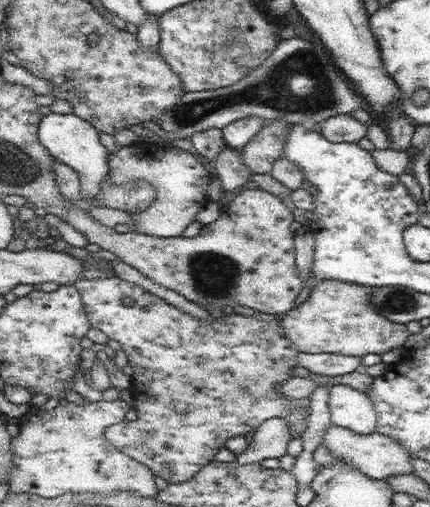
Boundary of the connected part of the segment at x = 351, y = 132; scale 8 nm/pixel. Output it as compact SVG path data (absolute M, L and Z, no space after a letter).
M349 113L333 115L331 119L323 121L321 127L317 129L331 143L357 143L365 139L365 133L367 133L367 125L355 121Z

